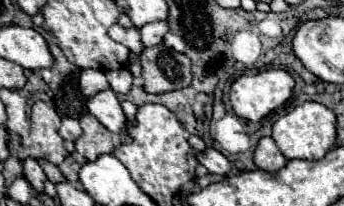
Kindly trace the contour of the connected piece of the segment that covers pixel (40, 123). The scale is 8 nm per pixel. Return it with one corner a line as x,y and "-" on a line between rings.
35,102
31,108
31,132
23,140
25,150
35,160
47,160
51,164
61,164
69,152
63,146
63,138
59,136
59,124
61,118
55,112
53,104
47,102

